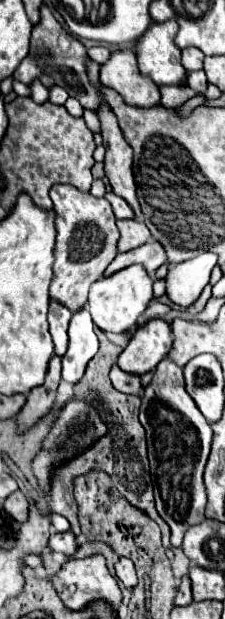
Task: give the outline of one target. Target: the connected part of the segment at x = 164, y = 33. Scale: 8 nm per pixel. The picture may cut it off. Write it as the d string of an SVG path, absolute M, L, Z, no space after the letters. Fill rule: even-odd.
M170 20L166 24L152 24L136 44L140 72L150 76L158 86L176 86L186 76L180 64L180 50L174 48L174 32L178 32L178 24Z

